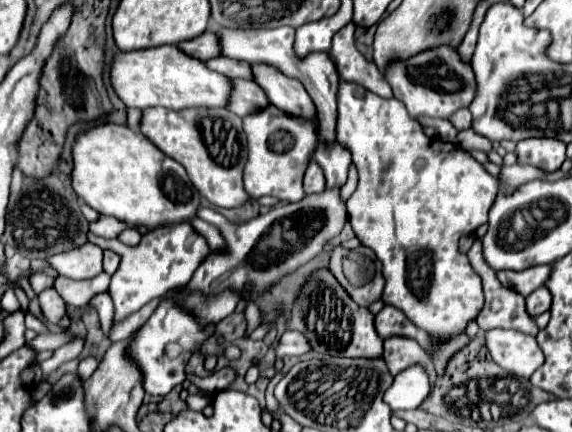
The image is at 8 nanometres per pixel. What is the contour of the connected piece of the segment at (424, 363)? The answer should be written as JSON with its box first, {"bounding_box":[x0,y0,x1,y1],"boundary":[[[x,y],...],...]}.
{"bounding_box":[383,337,437,393],"boundary":[[[393,337],[393,339],[385,339],[385,353],[383,359],[391,371],[391,375],[401,373],[403,369],[411,367],[411,365],[421,365],[430,376],[430,393],[436,382],[437,373],[433,371],[433,365],[429,355],[423,351],[423,347],[413,341],[413,339],[405,339],[405,337]]]}

